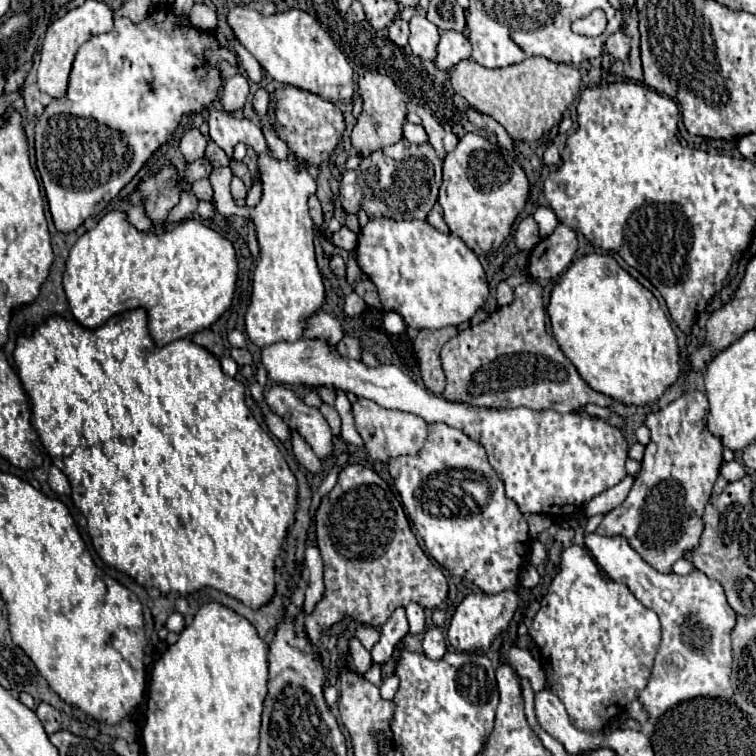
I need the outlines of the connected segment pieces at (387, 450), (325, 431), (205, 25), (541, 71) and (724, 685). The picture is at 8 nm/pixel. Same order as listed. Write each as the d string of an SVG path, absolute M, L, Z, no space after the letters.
M358 397L352 403L352 413L356 419L356 429L366 443L366 451L376 461L386 461L388 457L396 457L396 455L414 455L416 451L420 451L428 435L426 421L420 419L418 415L398 409L384 409L378 403L364 397Z
M274 385L266 393L266 403L288 423L290 429L296 429L308 441L320 459L332 455L332 431L318 409L308 407L300 397L296 397L292 389L284 385Z
M195 4L189 14L192 25L202 30L211 30L217 26L217 18L206 16L204 4Z
M530 57L522 63L500 67L500 69L488 69L488 67L482 67L480 63L476 63L472 59L462 59L454 67L454 71L450 73L450 79L452 79L454 91L460 97L464 97L470 107L484 111L486 115L492 115L508 131L508 135L512 135L512 139L524 141L524 143L540 139L546 131L550 131L554 125L558 125L564 111L568 109L568 105L580 93L580 73L578 73L578 69L572 67L572 65L554 63L546 57Z
M592 533L586 537L586 547L612 581L626 585L640 603L656 611L656 615L660 617L662 643L654 659L654 669L648 685L638 697L648 717L660 717L676 703L694 697L730 699L730 633L736 623L736 613L728 605L720 583L708 579L698 569L688 575L658 573L620 535L608 537Z

